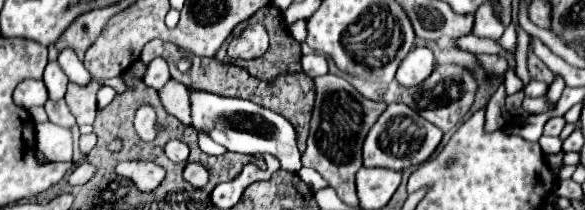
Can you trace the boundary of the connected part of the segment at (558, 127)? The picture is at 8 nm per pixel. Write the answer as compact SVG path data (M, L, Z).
M552 118L544 126L544 134L546 136L560 136L560 132L562 132L564 126L566 126L566 120L564 118Z

